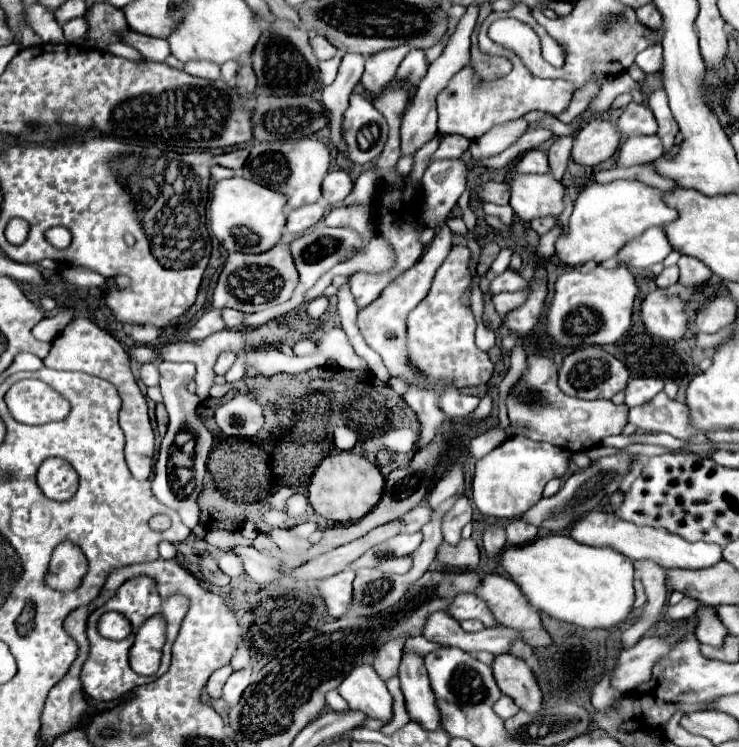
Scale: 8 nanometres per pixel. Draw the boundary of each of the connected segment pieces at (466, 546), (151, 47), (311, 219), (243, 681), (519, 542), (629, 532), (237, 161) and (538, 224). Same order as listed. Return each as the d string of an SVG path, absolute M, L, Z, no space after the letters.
M472 538L460 540L460 544L456 548L442 542L442 546L438 550L438 560L442 564L446 564L446 566L472 570L480 562L480 548L478 548L478 544Z
M126 32L124 42L134 46L136 50L140 50L146 56L146 60L152 60L152 62L164 62L170 56L168 40L162 40L162 38L144 36L138 32Z
M308 204L302 208L296 208L288 214L288 222L286 222L286 230L290 234L304 234L308 228L312 228L320 218L324 216L324 208L320 204Z
M246 670L234 672L234 674L228 678L226 686L224 686L222 700L224 700L228 706L234 706L234 704L240 700L240 696L242 696L242 692L246 690L248 684L250 684L250 676L248 676Z
M514 520L506 526L506 536L508 536L508 546L524 546L530 544L530 540L536 540L538 528L524 524L522 520Z
M590 512L578 520L576 526L570 528L570 536L588 546L610 546L616 552L622 552L630 560L644 560L650 558L662 568L682 568L682 570L702 570L722 562L722 546L708 544L708 542L688 542L664 528L650 528L650 526L636 526L632 522L620 520L608 512Z
M238 148L238 150L226 152L226 154L214 156L214 162L220 166L226 166L226 168L232 168L232 170L240 170L248 158L248 152L250 152L248 148Z
M552 216L536 218L536 220L532 220L532 222L530 222L530 228L532 228L534 232L538 232L538 236L542 236L542 234L550 232L554 226L556 226L556 218L552 218Z

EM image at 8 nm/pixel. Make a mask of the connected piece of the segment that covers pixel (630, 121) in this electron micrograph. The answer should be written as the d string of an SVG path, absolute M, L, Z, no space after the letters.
M628 104L616 124L618 132L628 138L632 134L656 134L656 120L648 106L644 104Z

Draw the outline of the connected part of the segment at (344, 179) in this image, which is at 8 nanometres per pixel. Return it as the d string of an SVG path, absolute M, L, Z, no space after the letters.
M344 170L328 172L322 182L322 200L330 206L338 206L344 202L344 198L352 192L352 178Z

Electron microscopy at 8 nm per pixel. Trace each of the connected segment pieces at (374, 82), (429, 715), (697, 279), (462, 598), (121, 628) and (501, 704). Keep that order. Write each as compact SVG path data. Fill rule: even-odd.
M408 46L392 48L392 50L382 50L378 54L372 54L366 58L366 70L362 76L362 86L372 94L380 94L396 74L396 66L404 60L404 56L410 52Z
M412 652L402 656L400 684L410 720L416 720L418 724L422 724L422 728L428 730L440 728L440 712L436 712L436 696L432 696L422 656Z
M682 256L678 266L680 266L680 284L684 286L704 284L712 276L710 268L692 256Z
M460 594L456 596L456 600L452 602L452 606L448 608L448 612L456 618L456 620L466 620L466 618L476 618L480 620L484 626L500 626L500 622L496 622L494 614L490 612L488 604L478 598L476 594Z
M106 612L98 622L98 630L106 638L122 640L130 634L130 622L118 612Z
M502 696L496 704L494 704L494 712L502 718L502 720L508 720L510 716L514 716L520 708L514 704L514 700L510 696Z

